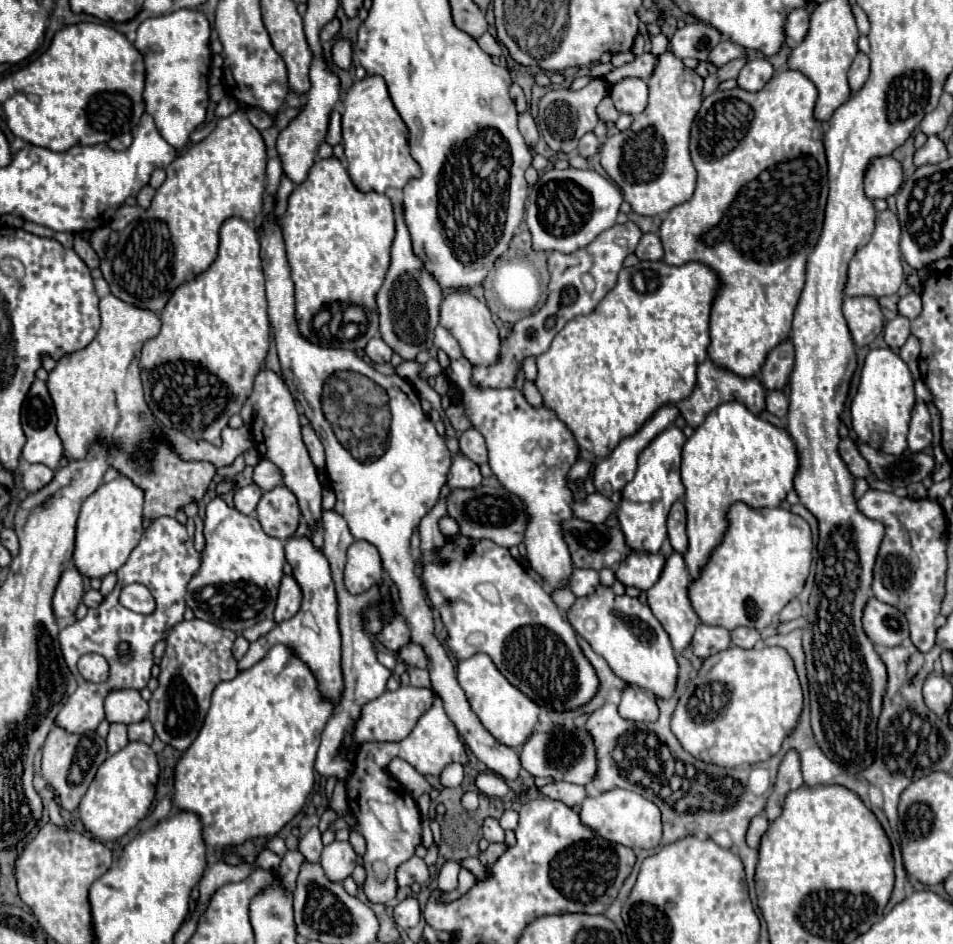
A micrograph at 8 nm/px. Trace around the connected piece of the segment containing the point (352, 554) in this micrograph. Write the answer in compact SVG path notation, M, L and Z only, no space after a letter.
M355 541L347 551L345 585L349 593L365 593L383 577L381 559L377 549L367 541Z

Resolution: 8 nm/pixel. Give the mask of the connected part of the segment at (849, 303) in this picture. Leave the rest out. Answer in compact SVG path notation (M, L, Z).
M845 297L843 315L855 347L869 345L883 329L883 313L875 297Z

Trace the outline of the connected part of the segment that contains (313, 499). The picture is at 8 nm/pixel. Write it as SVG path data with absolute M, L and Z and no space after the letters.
M263 369L255 377L251 403L253 403L253 411L255 411L255 421L251 427L253 445L263 459L269 459L271 463L275 463L281 469L285 487L289 487L293 491L293 495L299 501L303 519L307 521L309 529L315 531L315 525L321 521L321 513L323 513L323 509L321 509L321 485L317 479L315 465L311 463L307 447L301 439L301 425L299 425L299 413L295 407L295 399L279 375Z

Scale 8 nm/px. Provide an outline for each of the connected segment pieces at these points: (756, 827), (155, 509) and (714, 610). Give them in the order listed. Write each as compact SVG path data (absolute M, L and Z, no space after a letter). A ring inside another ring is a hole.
M765 815L753 817L753 821L751 821L751 825L749 825L749 831L747 831L747 845L753 847L753 849L757 849L759 843L761 843L763 833L767 831L767 827L769 827L769 823L767 823Z
M113 295L103 297L99 309L101 329L95 341L81 351L61 357L47 381L65 455L71 461L79 461L91 445L103 445L109 451L111 467L143 489L143 519L153 521L161 515L175 517L187 503L199 503L205 497L215 477L215 465L207 461L183 461L171 441L165 439L163 425L143 399L139 353L159 333L159 317L153 311L123 303Z
M735 503L727 513L727 521L729 529L721 545L713 551L699 579L689 585L689 599L705 625L723 625L729 631L743 625L761 631L769 627L773 617L777 617L779 611L803 591L813 561L813 533L803 517L781 507L753 509L745 503Z

